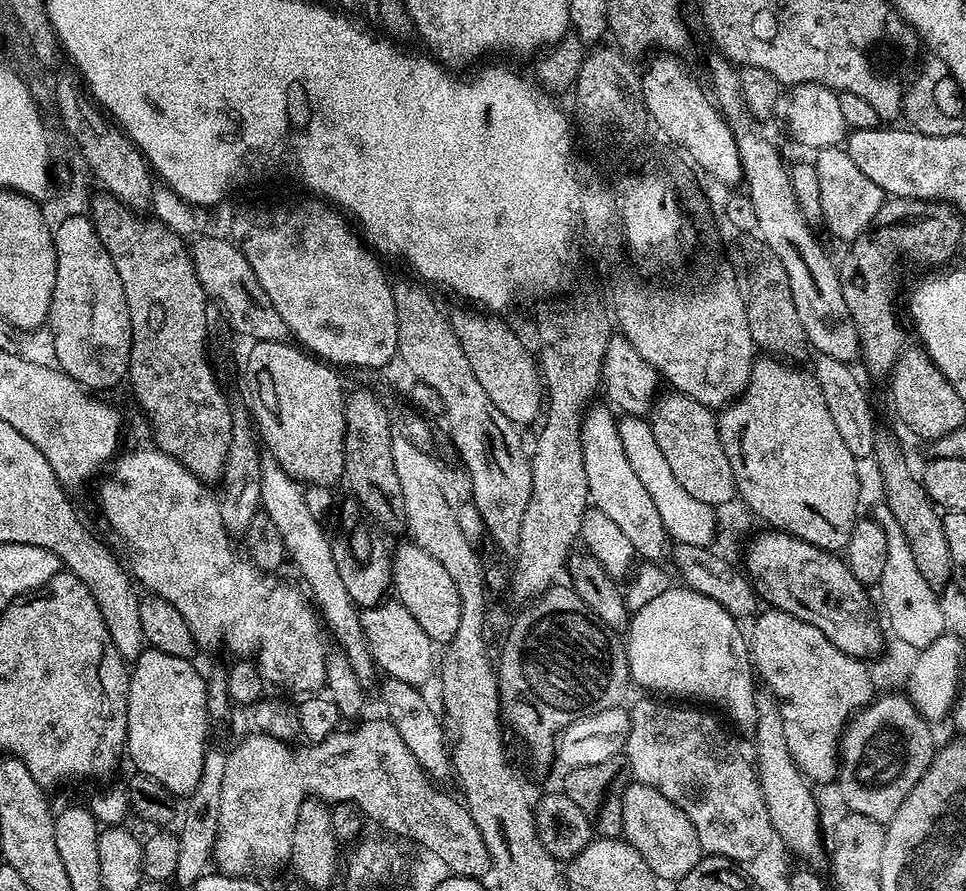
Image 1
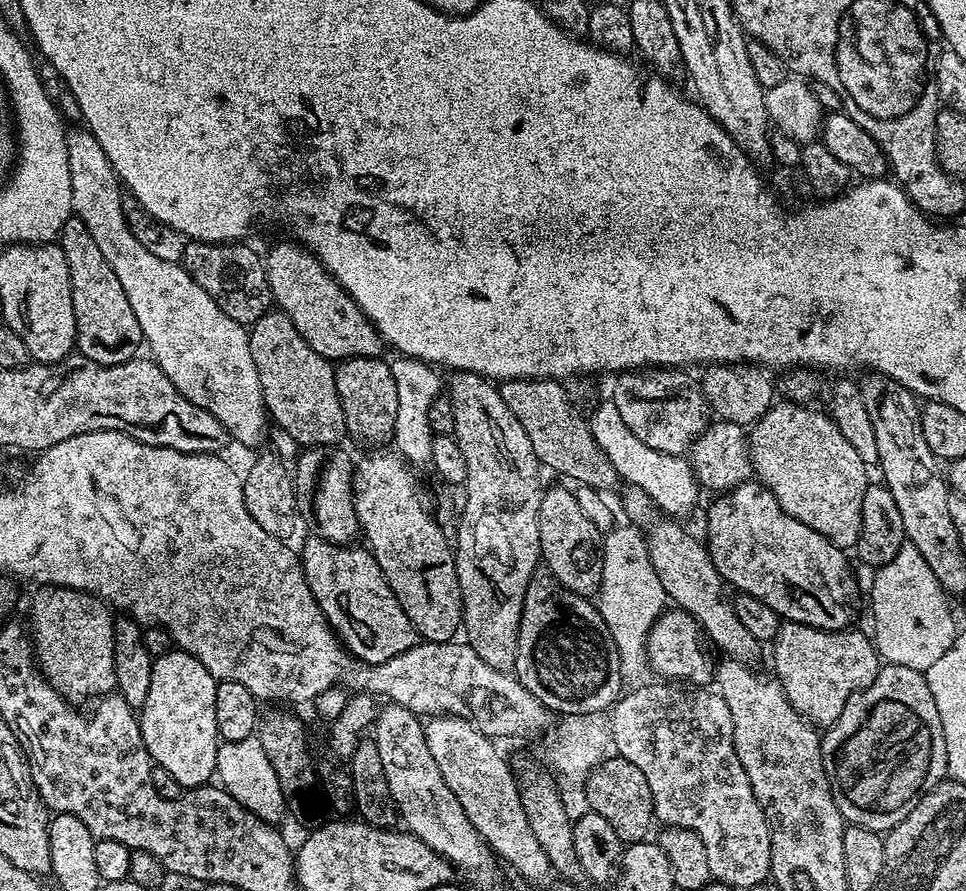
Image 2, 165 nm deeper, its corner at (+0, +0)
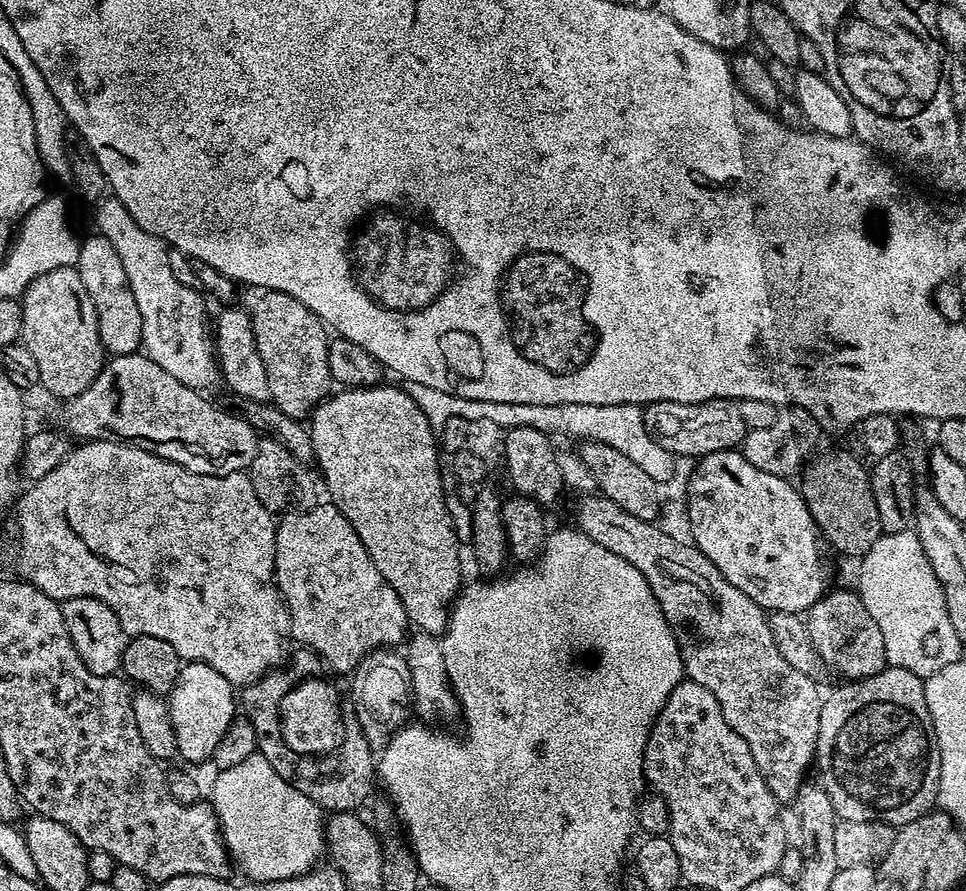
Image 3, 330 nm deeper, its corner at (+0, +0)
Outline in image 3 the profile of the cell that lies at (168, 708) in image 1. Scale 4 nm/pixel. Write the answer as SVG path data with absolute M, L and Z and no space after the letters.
M185 663L180 669L172 691L167 693L166 703L174 726L176 751L179 759L192 764L207 761L212 751L222 742L222 734L237 715L234 686L218 670L210 670L205 664Z

